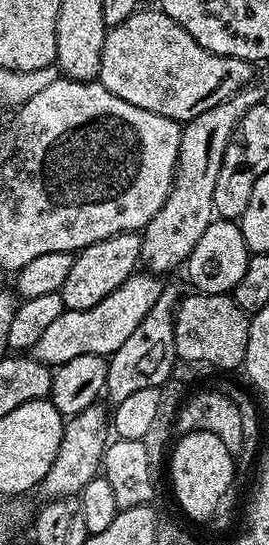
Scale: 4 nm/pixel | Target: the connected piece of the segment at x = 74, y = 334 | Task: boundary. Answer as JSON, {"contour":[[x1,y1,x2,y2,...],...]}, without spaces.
{"contour":[[137,272,119,286,106,300,98,300,94,308,85,310,64,310,46,332,42,332,42,340,34,344,30,351,31,357,37,358,42,364,55,368,66,364,66,360,74,360,74,356,90,356,103,354,110,356,128,337,134,333,134,328,146,320,146,312,154,308,158,296,163,292,165,283,151,272]]}

